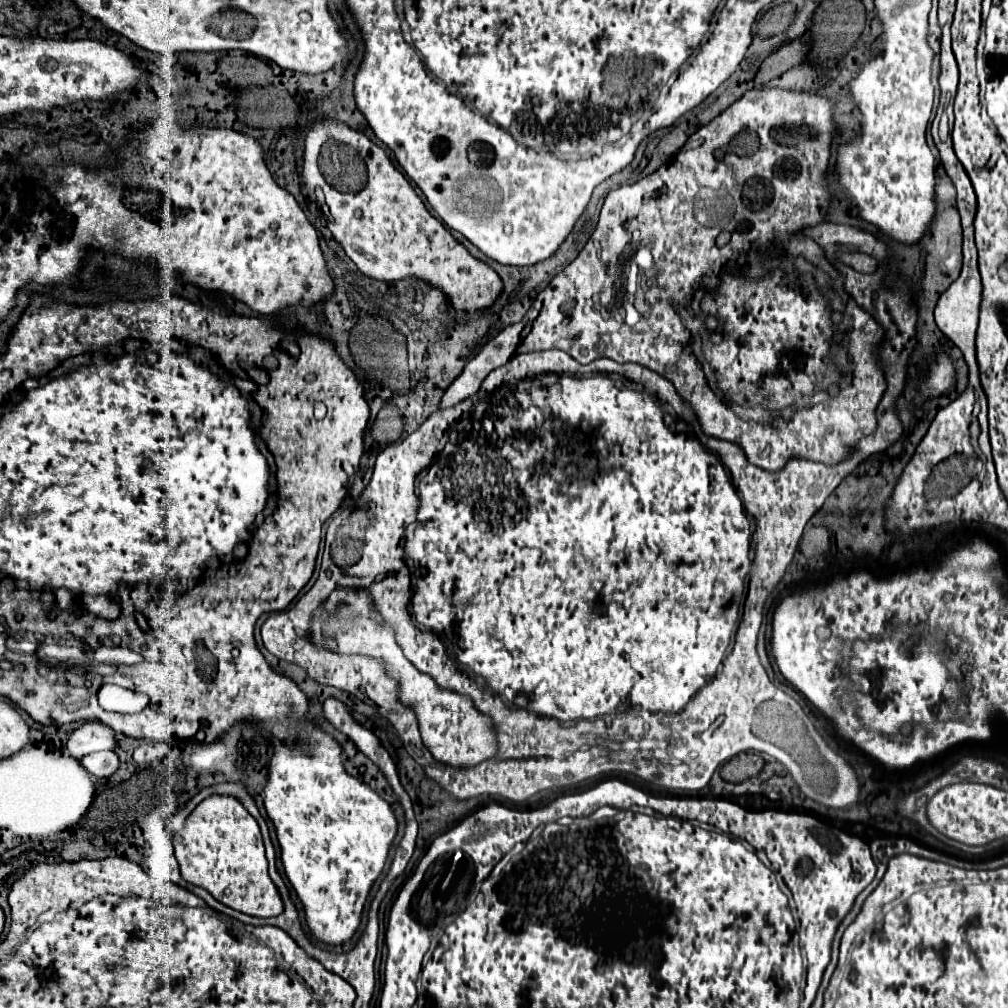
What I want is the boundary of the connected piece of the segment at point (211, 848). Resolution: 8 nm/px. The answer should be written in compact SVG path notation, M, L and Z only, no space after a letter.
M209 795L187 817L181 831L173 835L181 877L207 889L227 907L253 915L277 917L283 913L283 901L267 873L267 857L257 821L233 795Z

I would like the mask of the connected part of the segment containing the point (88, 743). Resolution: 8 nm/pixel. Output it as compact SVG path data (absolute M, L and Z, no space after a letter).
M85 721L81 727L77 727L67 743L73 757L83 757L85 753L93 751L115 751L117 739L115 731L101 723L101 721Z

